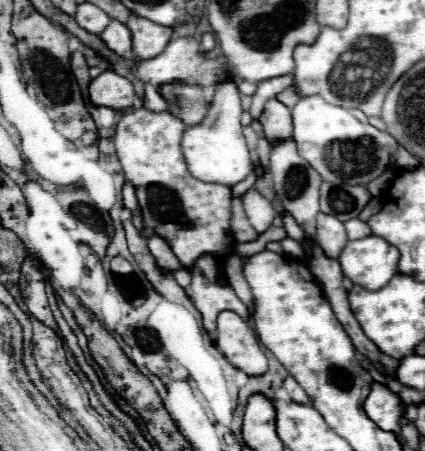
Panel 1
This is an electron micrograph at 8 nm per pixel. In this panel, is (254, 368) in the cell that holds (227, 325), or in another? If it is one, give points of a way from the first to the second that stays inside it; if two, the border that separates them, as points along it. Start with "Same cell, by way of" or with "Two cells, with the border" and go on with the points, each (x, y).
Same cell, by way of (249, 361)

